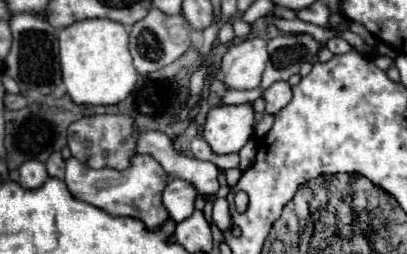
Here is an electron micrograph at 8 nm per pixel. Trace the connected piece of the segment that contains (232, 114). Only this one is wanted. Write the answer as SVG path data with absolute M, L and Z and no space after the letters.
M250 104L242 106L214 106L206 116L206 142L214 154L240 152L240 148L250 140L254 132L254 110Z

